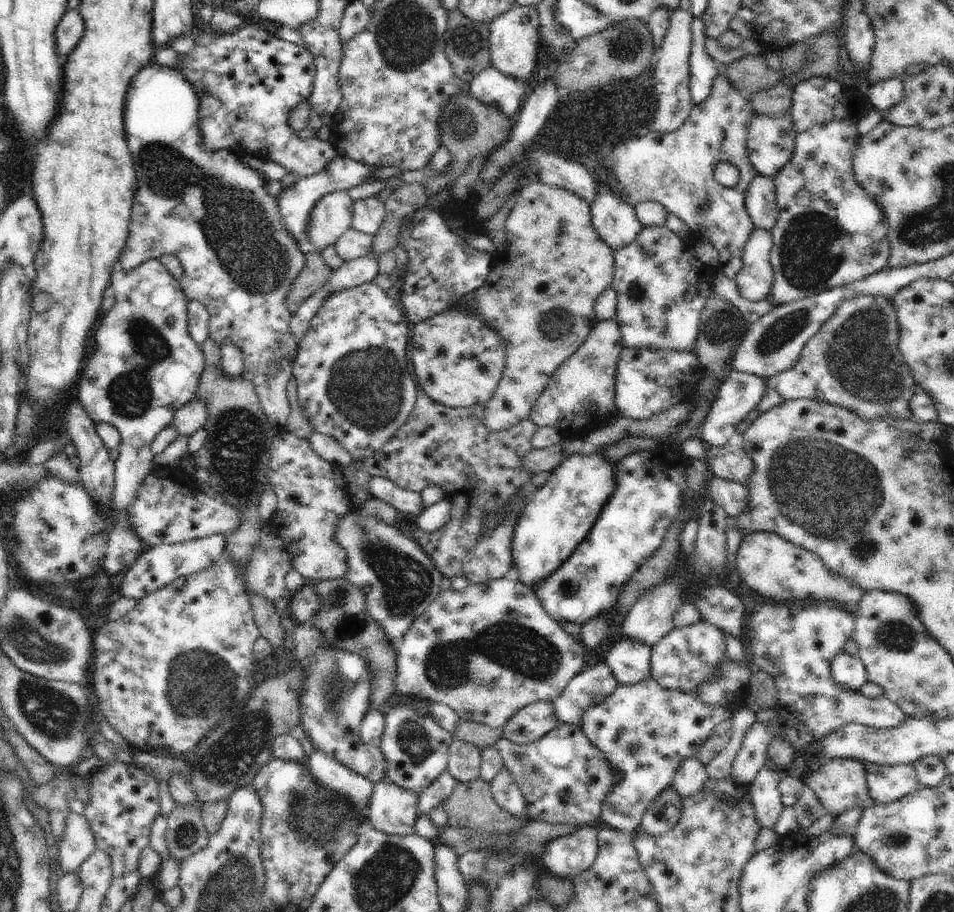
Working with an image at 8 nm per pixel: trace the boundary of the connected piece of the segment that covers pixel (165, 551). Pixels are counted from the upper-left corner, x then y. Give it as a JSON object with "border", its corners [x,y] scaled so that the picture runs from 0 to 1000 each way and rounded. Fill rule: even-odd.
{"border":[[[226,584],[219,589],[198,592],[192,595],[162,596],[157,603],[148,607],[145,614],[128,632],[127,654],[147,658],[157,650],[168,647],[189,633],[199,632],[218,623],[238,601],[239,588]]]}

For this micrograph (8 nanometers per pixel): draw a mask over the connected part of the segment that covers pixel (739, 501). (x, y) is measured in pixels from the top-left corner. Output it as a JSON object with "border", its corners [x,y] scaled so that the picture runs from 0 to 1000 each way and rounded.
{"border":[[[747,523],[742,531],[742,546],[756,555],[762,566],[769,566],[779,560],[785,547],[785,539],[781,532]]]}

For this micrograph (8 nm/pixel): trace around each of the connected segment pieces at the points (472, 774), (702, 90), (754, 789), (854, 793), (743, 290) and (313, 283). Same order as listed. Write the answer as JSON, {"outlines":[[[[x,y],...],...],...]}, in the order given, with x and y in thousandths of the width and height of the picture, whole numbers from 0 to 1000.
{"outlines":[[[[475,813],[471,820],[468,845],[479,856],[498,856],[504,845],[504,822],[488,813]]],[[[735,20],[725,22],[724,34],[726,47],[722,61],[722,98],[726,107],[726,114],[731,115],[734,111],[740,110],[740,106],[744,103],[749,86],[753,83],[753,69],[740,58],[738,47],[741,39],[739,26]]],[[[806,836],[795,843],[792,851],[785,862],[787,878],[792,888],[792,900],[799,907],[810,908],[822,888],[816,861],[821,852],[821,846],[811,844],[811,839]]],[[[876,830],[868,836],[862,836],[853,841],[853,845],[843,859],[857,872],[862,884],[867,891],[873,893],[874,897],[887,890],[891,885],[904,883],[909,887],[916,882],[910,868],[908,839],[900,833]]],[[[790,251],[782,264],[778,294],[769,308],[775,321],[785,330],[797,330],[806,323],[811,309],[811,297],[807,287],[810,269],[809,253]]],[[[335,277],[323,279],[323,286],[319,299],[309,307],[305,314],[299,332],[303,341],[308,344],[330,320],[333,320],[341,311],[348,295],[340,287]]]]}

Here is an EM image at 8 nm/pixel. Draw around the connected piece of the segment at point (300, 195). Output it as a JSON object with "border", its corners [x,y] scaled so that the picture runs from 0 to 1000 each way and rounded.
{"border":[[[354,171],[338,188],[326,194],[312,195],[311,201],[305,205],[301,205],[290,215],[292,224],[292,234],[296,236],[297,245],[303,252],[303,255],[309,261],[313,268],[321,261],[321,247],[325,241],[326,230],[334,219],[350,209],[366,209],[367,206],[382,202],[382,200],[392,200],[391,192],[395,183],[378,179],[364,171]]]}

